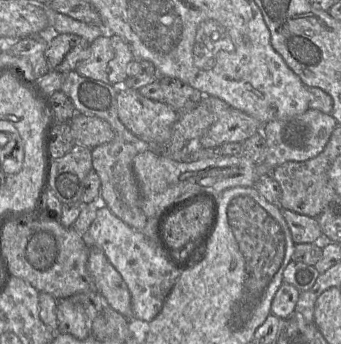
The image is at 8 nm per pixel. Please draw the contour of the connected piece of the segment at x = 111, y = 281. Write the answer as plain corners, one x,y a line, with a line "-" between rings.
89,248
88,271
93,278
96,290
109,305
128,320
133,319
131,294
127,284
101,248

